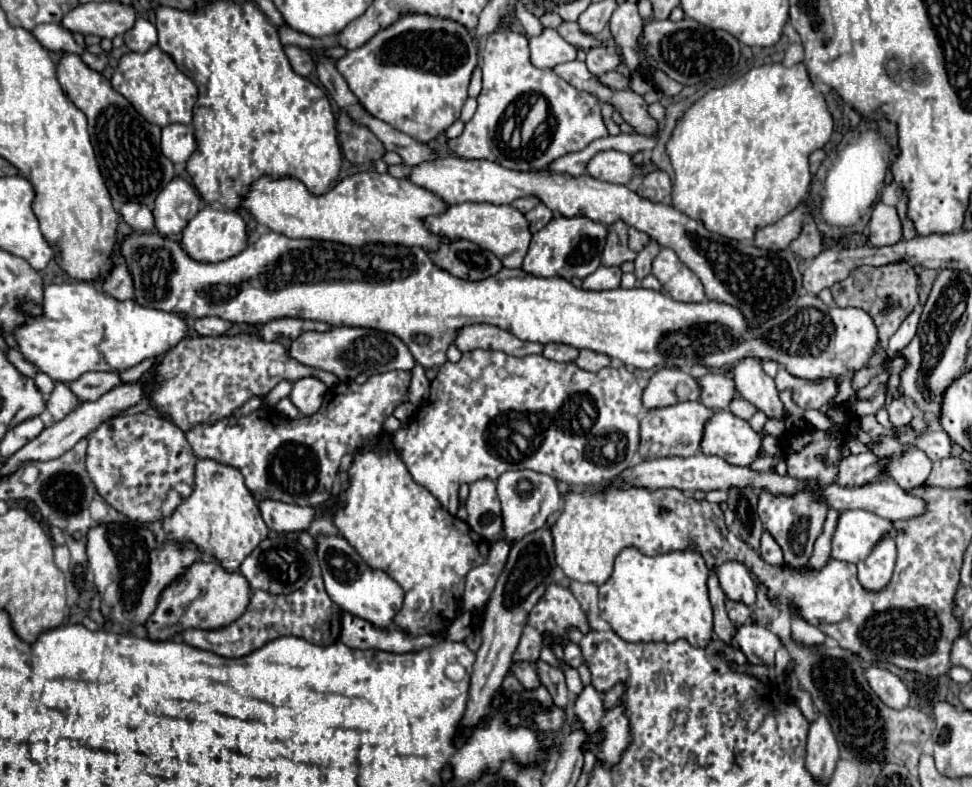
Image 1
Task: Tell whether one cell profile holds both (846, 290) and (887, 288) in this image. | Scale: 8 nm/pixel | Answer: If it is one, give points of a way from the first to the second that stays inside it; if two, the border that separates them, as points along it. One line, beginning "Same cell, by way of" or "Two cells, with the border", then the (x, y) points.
Same cell, by way of (867, 285)

